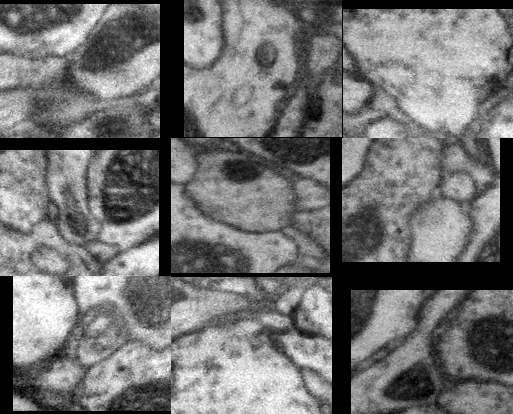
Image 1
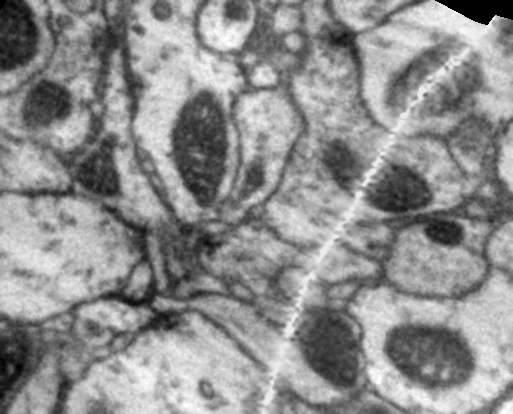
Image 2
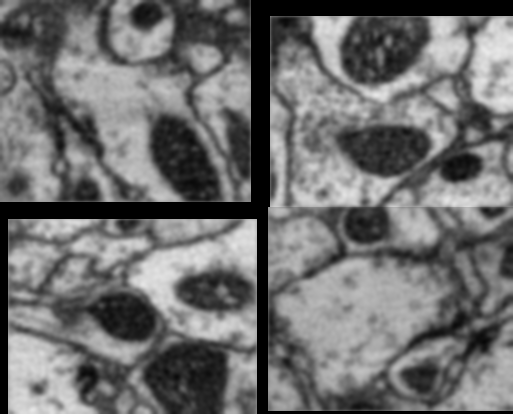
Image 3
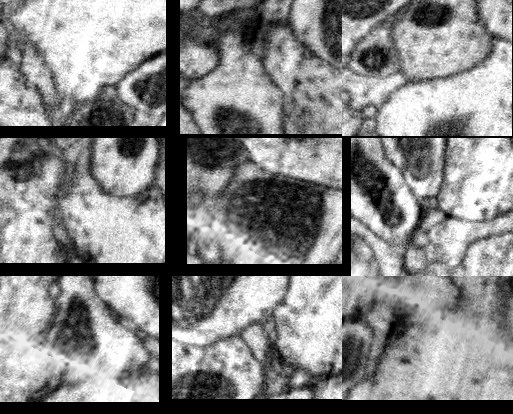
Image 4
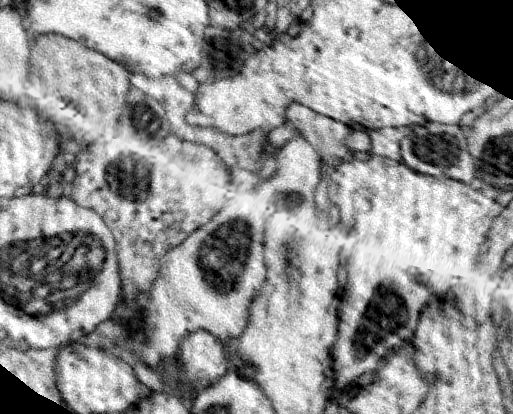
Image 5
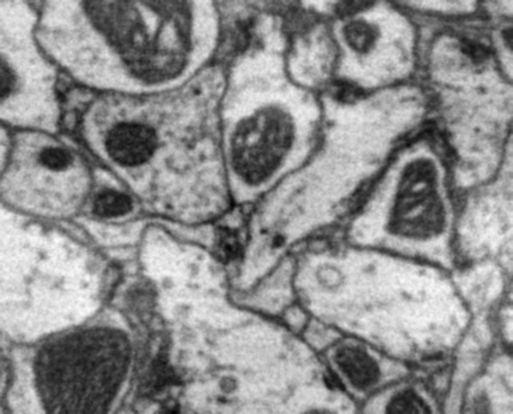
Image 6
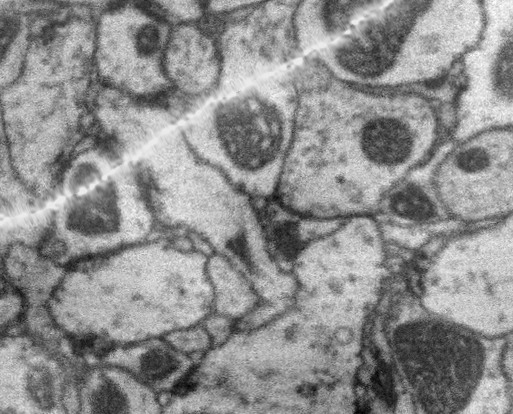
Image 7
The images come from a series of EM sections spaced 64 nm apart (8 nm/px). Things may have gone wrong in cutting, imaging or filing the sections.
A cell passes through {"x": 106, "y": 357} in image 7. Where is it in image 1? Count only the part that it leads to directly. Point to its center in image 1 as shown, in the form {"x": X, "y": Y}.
{"x": 347, "y": 93}

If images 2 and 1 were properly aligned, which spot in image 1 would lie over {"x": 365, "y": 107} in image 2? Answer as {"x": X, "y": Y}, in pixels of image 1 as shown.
{"x": 353, "y": 180}

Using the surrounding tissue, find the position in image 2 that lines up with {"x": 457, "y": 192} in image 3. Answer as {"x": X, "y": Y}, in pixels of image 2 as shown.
{"x": 438, "y": 253}

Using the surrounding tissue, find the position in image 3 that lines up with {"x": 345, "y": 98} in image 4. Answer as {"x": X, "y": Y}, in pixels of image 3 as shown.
{"x": 99, "y": 259}

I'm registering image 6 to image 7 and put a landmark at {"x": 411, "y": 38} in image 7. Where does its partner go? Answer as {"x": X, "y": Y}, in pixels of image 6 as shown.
{"x": 108, "y": 51}

